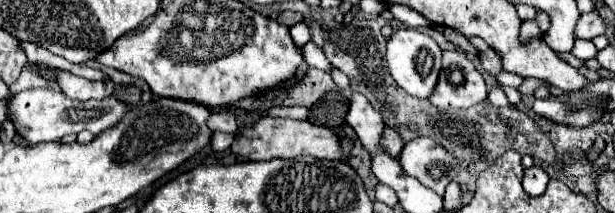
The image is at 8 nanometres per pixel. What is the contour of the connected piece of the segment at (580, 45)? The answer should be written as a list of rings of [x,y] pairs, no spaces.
[[[577,39],[577,41],[575,41],[575,47],[571,49],[571,53],[573,53],[577,59],[585,61],[585,59],[595,57],[595,55],[597,55],[597,49],[595,49],[595,45],[593,45],[591,41],[581,41],[581,39]]]

